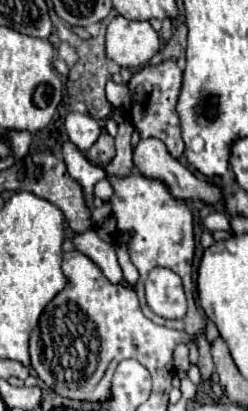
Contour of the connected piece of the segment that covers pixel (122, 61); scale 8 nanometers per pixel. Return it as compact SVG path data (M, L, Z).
M117 16L107 28L107 60L113 60L121 68L139 68L147 64L159 48L159 34L149 22L133 22Z

